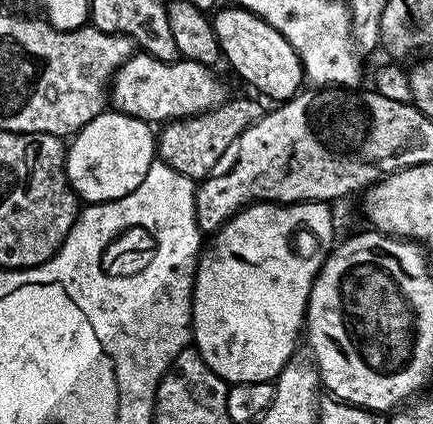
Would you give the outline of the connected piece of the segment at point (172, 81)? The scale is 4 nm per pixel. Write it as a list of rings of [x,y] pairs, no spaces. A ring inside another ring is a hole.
[[[135,53],[115,70],[115,77],[109,84],[109,103],[114,110],[152,125],[199,115],[202,111],[220,107],[229,98],[226,85],[215,73],[203,63],[182,57],[174,63],[166,63],[146,53]]]

